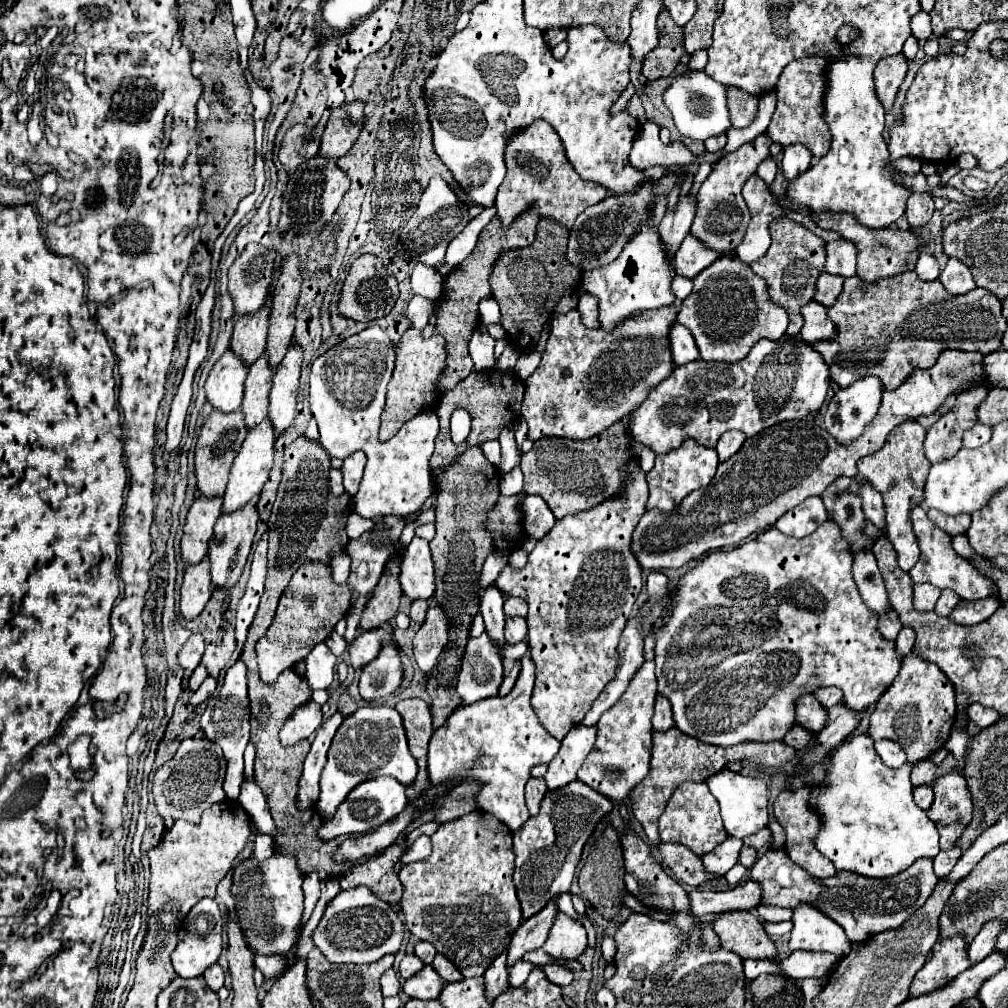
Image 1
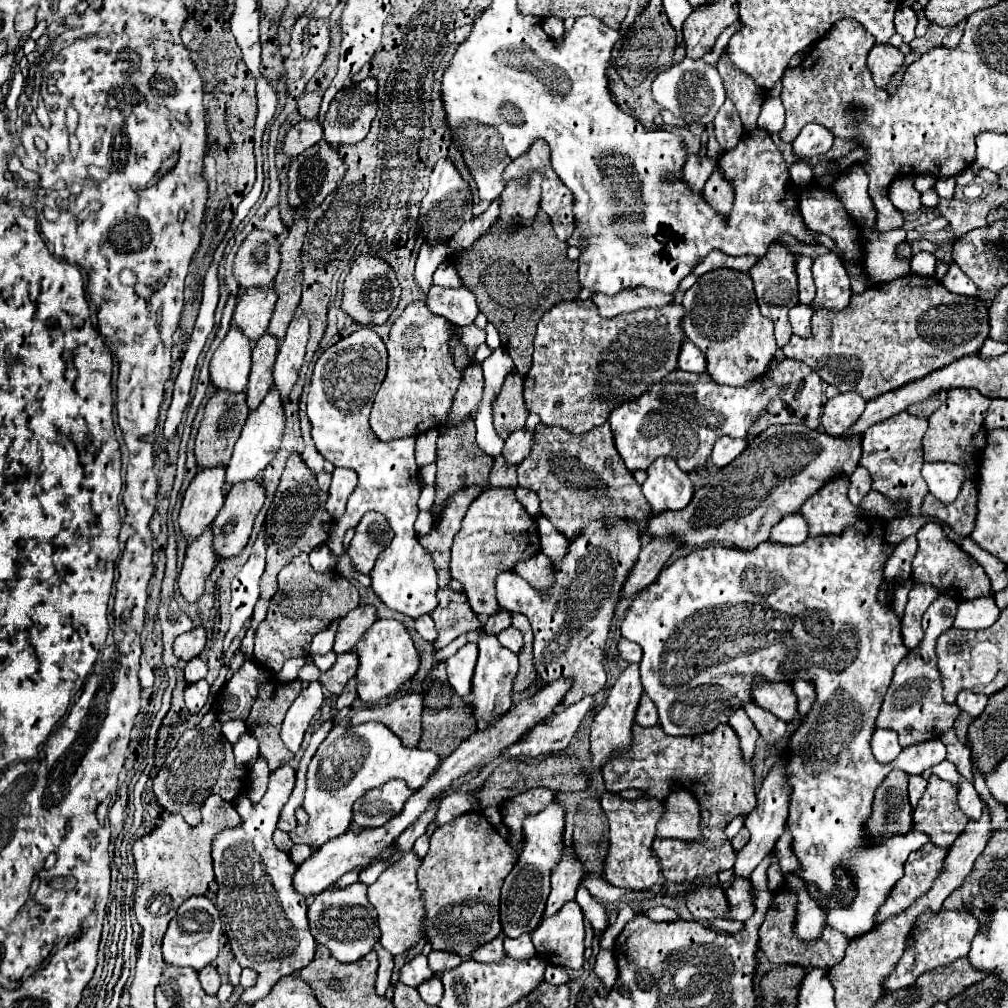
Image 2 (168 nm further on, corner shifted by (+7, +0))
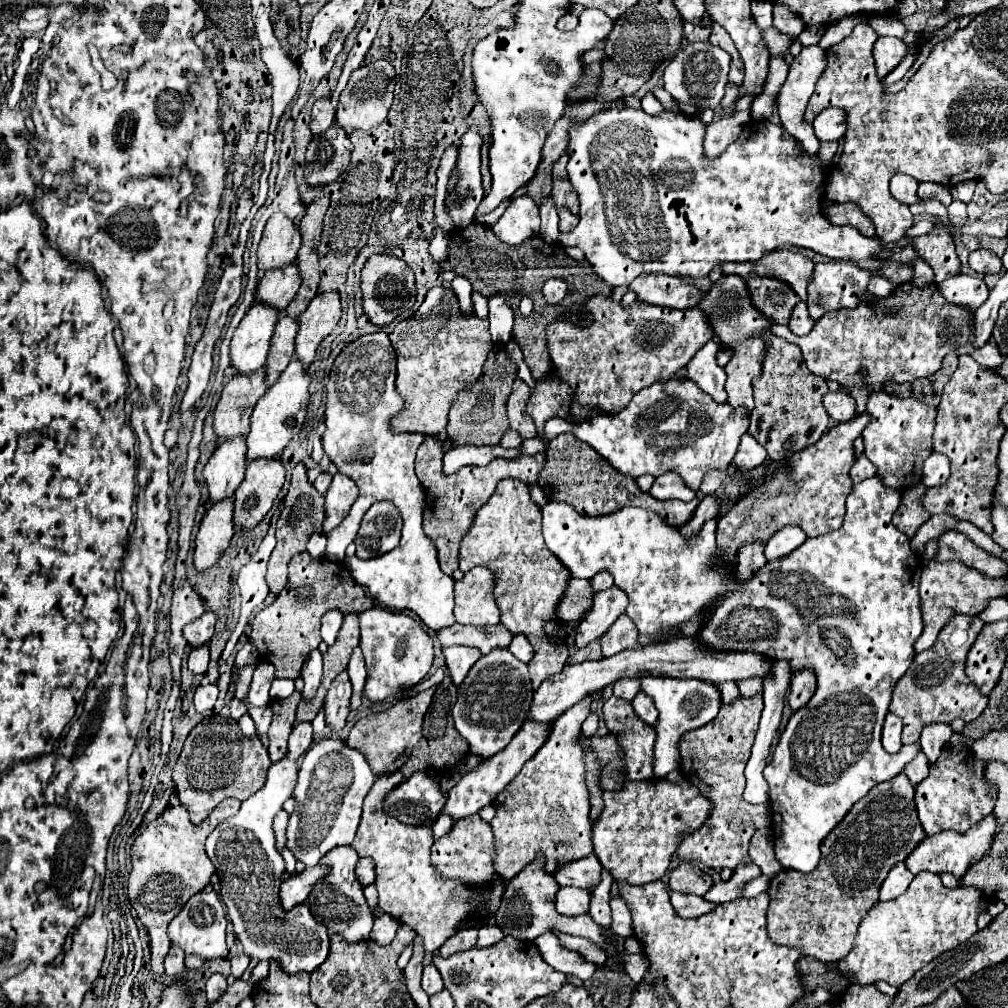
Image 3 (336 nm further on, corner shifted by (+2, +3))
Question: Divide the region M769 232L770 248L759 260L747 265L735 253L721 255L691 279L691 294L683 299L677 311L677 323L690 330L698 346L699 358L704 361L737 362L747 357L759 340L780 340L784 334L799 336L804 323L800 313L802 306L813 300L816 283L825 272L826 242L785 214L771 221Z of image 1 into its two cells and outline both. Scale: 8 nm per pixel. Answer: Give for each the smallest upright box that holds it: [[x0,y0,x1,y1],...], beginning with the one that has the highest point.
[[750,214,826,336],[677,254,789,362]]

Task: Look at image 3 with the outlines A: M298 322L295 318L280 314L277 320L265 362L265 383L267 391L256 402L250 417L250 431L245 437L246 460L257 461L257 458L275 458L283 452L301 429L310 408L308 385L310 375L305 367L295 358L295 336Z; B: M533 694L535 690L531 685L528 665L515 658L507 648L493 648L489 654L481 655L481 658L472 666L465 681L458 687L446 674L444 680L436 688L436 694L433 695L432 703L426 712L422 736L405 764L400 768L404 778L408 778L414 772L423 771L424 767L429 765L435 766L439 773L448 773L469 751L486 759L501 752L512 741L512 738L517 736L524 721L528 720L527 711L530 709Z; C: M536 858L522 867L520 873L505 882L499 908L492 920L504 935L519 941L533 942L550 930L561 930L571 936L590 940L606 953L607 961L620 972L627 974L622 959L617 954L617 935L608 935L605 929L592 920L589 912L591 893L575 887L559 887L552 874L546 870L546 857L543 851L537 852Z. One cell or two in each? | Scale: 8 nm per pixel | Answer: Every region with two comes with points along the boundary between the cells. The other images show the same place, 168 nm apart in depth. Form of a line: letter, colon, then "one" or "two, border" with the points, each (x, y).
A: two, border (294, 356), (280, 372), (275, 382), (267, 387)
B: two, border (457, 687), (456, 699), (451, 714), (454, 727), (466, 740), (469, 750)
C: two, border (559, 887), (554, 896), (554, 907), (559, 913), (569, 916), (587, 912)

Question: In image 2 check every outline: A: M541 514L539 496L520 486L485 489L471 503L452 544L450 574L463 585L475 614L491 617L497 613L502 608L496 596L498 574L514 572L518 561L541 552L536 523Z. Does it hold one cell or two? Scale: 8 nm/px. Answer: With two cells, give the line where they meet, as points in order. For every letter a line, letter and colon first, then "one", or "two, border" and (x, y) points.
A: two, border (515, 488), (514, 492), (517, 500), (535, 518)

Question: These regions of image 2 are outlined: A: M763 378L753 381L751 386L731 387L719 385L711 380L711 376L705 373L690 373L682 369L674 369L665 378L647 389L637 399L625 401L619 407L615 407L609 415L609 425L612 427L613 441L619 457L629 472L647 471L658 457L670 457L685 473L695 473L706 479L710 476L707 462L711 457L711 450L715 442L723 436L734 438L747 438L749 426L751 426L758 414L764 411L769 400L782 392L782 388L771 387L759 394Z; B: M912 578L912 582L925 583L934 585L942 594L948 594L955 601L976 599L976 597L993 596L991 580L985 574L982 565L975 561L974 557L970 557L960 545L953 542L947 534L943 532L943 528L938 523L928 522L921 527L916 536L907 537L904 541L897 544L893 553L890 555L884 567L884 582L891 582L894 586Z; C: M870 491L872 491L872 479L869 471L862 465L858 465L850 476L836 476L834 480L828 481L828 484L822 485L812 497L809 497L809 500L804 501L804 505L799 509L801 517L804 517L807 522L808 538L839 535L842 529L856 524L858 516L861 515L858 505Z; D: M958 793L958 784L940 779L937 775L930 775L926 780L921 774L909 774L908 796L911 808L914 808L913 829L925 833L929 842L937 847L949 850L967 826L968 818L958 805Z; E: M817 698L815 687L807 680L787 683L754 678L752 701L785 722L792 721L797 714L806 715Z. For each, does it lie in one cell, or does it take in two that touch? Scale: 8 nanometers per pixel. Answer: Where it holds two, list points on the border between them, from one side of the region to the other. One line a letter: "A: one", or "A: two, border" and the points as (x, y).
A: one
B: two, border (916, 536), (917, 547), (911, 561), (912, 577)
C: two, border (849, 476), (847, 496), (857, 506)
D: two, border (927, 780), (924, 791), (914, 808)
E: two, border (790, 683), (792, 692), (796, 696), (796, 710), (798, 713)

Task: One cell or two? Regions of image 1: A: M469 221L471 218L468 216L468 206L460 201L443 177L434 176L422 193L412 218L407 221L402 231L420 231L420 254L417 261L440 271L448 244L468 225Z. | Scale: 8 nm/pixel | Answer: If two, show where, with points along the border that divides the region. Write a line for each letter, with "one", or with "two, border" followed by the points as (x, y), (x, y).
A: one

